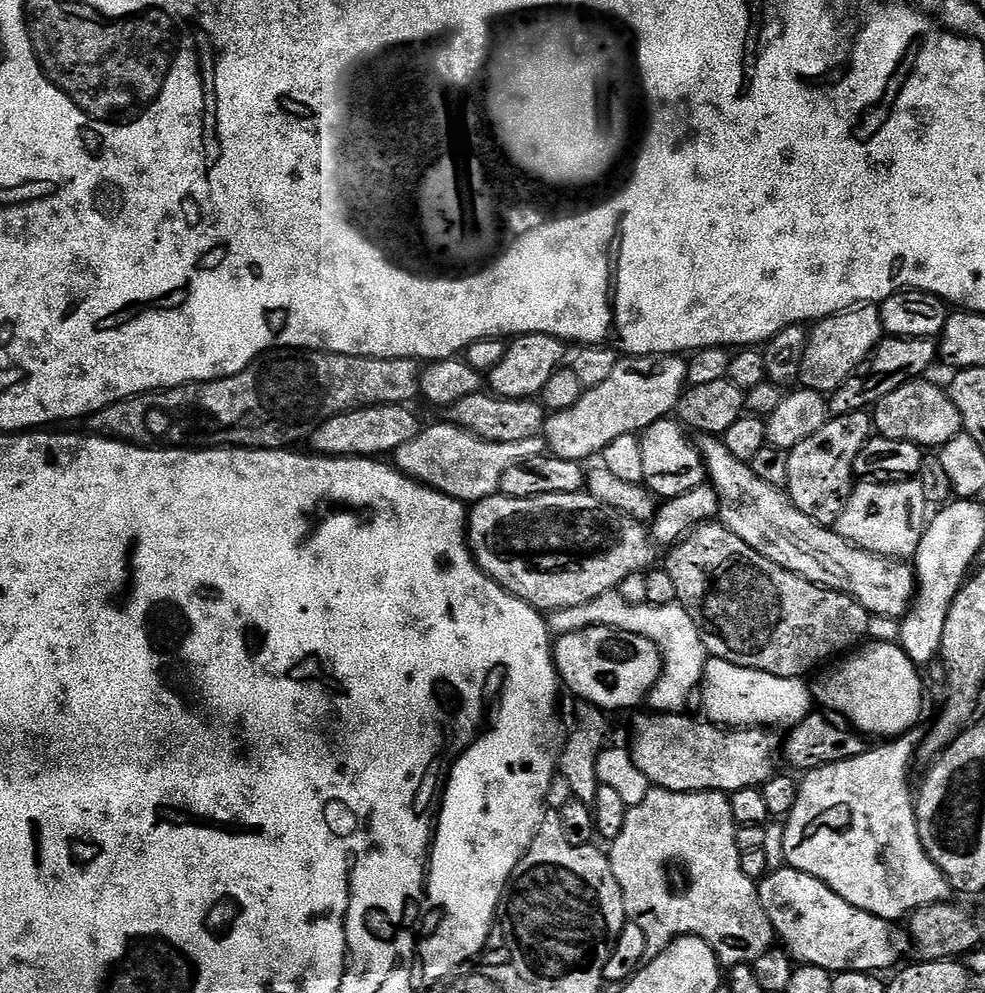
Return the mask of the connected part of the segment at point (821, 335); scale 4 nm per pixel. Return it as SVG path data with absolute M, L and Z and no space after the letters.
M861 304L815 321L811 325L802 354L799 383L825 394L838 390L838 386L842 386L842 382L846 382L846 378L850 378L856 367L875 350L884 335L880 309L876 304Z

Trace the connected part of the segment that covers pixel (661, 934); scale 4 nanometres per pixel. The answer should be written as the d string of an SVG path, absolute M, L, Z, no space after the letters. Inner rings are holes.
M649 787L646 798L642 798L642 802L638 802L638 806L634 806L628 810L626 814L626 826L622 826L622 834L618 834L618 838L614 838L610 841L612 852L609 851L607 857L609 862L612 863L614 878L618 878L618 886L622 886L622 902L624 903L624 915L627 923L638 926L642 929L642 934L646 934L645 964L654 962L654 958L658 958L658 954L662 954L662 950L666 950L670 947L679 936L704 937L704 941L714 950L716 959L728 970L737 968L739 964L752 965L758 958L762 958L764 952L768 952L773 948L777 934L772 929L770 918L766 918L766 910L762 910L760 889L757 881L746 878L746 874L742 874L742 862L740 861L741 851L736 841L737 827L736 819L732 813L731 799L723 792L671 792L670 790ZM675 860L681 860L684 864L704 864L704 884L698 885L697 888L690 889L689 892L672 892L671 886L668 885L668 864L674 863Z

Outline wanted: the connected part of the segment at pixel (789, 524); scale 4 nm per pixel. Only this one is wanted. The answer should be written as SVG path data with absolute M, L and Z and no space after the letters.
M700 436L698 447L707 479L720 499L719 523L738 534L746 546L812 584L853 596L873 616L903 618L908 615L916 594L916 574L911 563L876 556L851 544L831 527L814 522L794 506L785 489L762 482L762 478L754 474L751 463L734 458L721 437Z

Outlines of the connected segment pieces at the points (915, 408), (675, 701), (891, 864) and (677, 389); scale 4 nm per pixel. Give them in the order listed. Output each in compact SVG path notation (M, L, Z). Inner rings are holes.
M928 378L909 380L907 384L898 386L898 390L890 390L886 398L874 405L871 413L875 431L886 438L894 438L898 442L910 442L925 450L939 450L950 438L964 432L962 414L958 414L958 406L948 396L943 387L931 384Z
M607 592L596 599L592 599L582 606L564 608L561 611L551 613L547 617L549 633L556 638L566 633L574 633L579 629L592 628L594 625L606 625L608 628L620 629L623 632L638 633L638 635L650 638L659 648L663 658L663 668L660 671L658 682L655 683L648 693L647 705L651 711L677 712L683 709L683 705L699 684L704 674L704 689L700 692L700 700L704 703L703 715L711 723L725 728L770 728L775 729L776 724L783 726L795 726L814 711L814 692L811 687L804 685L805 681L799 676L794 678L778 678L774 674L766 674L762 670L750 670L742 666L734 666L725 660L715 658L708 660L704 648L704 639L697 628L697 624L686 613L684 607L678 602L670 606L652 606L651 604L628 604L615 592Z
M919 731L889 739L881 748L869 747L858 758L834 762L803 773L799 781L798 802L786 818L784 859L787 867L818 878L850 906L866 910L889 922L903 921L923 904L939 904L953 895L947 878L928 857L916 825L914 788L908 785L908 763L918 756L922 739Z
M683 355L617 359L606 382L587 389L570 410L553 412L545 419L543 439L551 455L588 462L591 456L599 457L614 438L635 436L654 426L654 422L669 419L687 384L688 365Z

